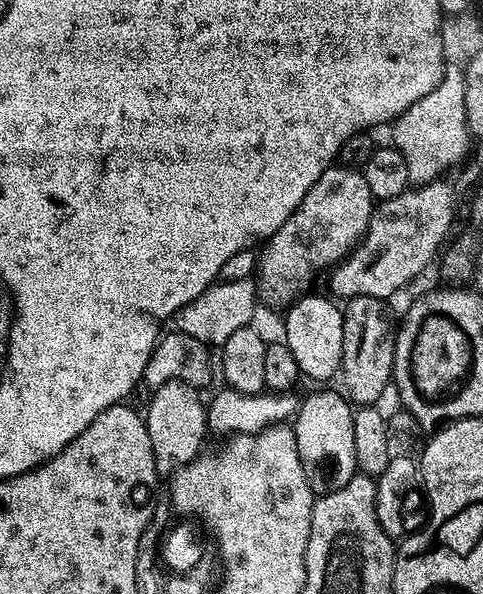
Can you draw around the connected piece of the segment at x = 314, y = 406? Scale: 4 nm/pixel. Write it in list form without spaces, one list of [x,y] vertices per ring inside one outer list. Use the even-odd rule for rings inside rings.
[[[318,391],[306,400],[301,400],[292,426],[296,437],[296,449],[300,453],[306,474],[310,477],[310,486],[315,492],[325,493],[333,488],[342,487],[358,471],[356,453],[352,449],[353,420],[354,411],[345,394]]]

